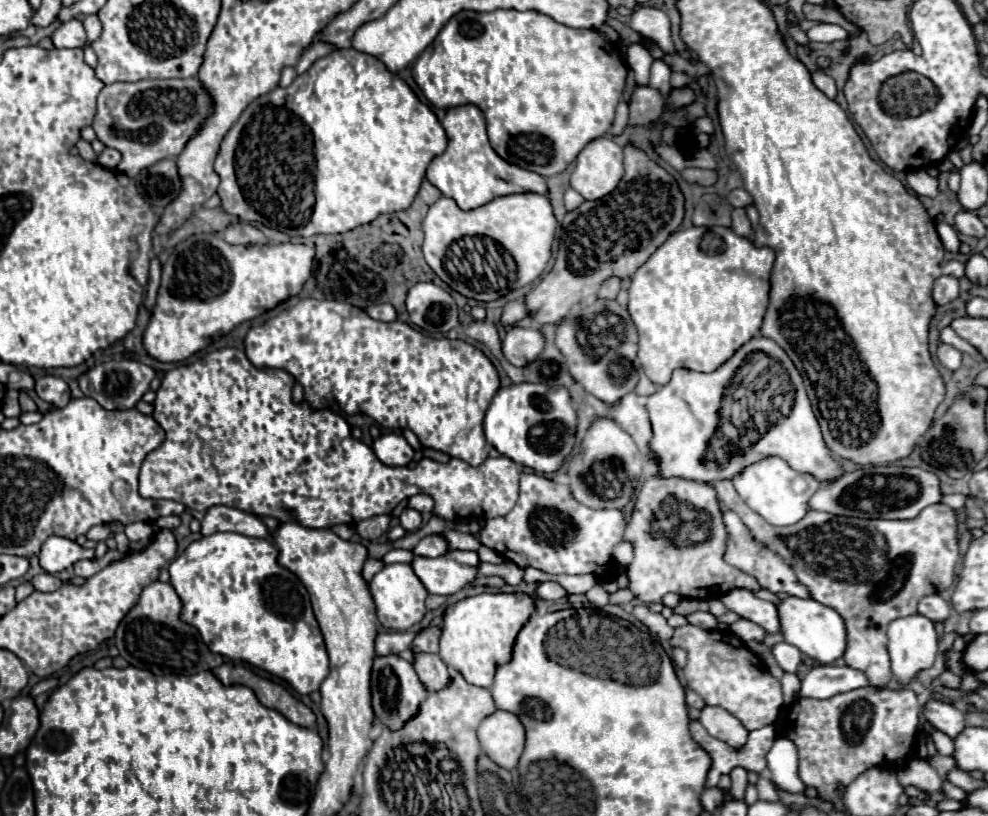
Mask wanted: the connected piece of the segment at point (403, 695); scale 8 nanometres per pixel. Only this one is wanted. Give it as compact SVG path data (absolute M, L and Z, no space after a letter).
M396 654L374 660L370 690L372 690L374 722L382 724L388 730L404 728L404 724L420 712L420 704L430 696L428 688L420 682L418 674L414 672L414 666Z

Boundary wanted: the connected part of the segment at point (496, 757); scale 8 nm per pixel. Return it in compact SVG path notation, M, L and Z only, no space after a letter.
M496 710L482 720L478 740L484 754L488 754L498 766L512 770L518 766L524 750L524 726L516 714Z

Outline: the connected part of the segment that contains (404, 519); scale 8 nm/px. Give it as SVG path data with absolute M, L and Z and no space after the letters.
M404 510L402 516L400 516L400 524L402 524L404 530L408 530L408 532L418 530L418 528L420 528L420 522L422 522L422 518L420 518L420 514L418 514L416 510Z

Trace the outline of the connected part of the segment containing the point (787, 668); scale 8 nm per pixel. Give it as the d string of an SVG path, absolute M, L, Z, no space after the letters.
M782 642L772 648L772 654L784 672L798 672L798 666L802 662L802 652L796 646Z

